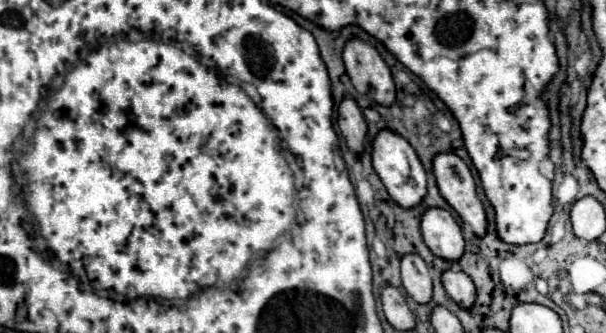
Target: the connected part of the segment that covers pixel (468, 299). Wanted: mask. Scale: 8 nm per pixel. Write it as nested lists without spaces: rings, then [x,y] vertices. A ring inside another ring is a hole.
[[[447,269],[441,275],[443,287],[447,291],[447,295],[463,309],[469,309],[469,305],[473,305],[475,301],[475,285],[473,281],[459,269]]]

